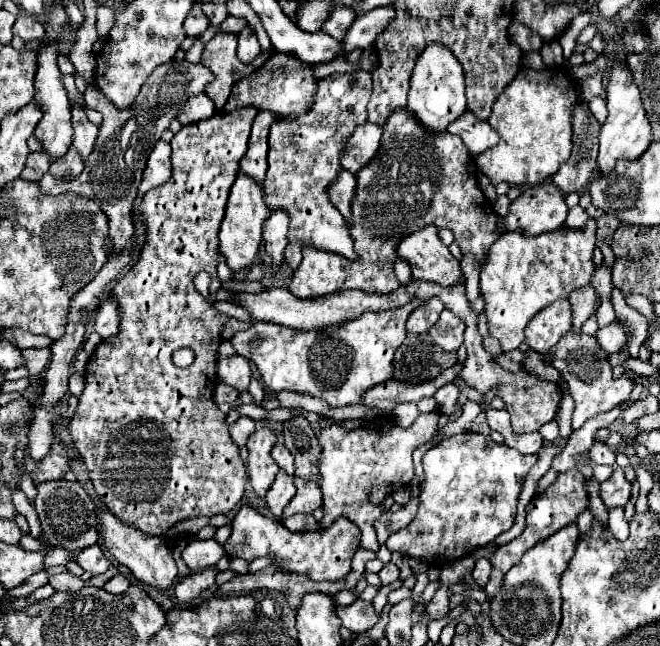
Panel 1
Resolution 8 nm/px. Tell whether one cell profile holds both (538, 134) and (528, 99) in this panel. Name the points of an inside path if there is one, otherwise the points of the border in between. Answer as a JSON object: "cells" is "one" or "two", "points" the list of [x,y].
{"cells":"one","points":[[534,117]]}

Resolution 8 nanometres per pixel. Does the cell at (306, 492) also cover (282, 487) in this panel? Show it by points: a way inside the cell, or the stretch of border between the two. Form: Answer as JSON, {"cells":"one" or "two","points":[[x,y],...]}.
{"cells":"two","points":[[280,520],[283,509],[288,506],[291,499],[296,495],[295,479]]}

